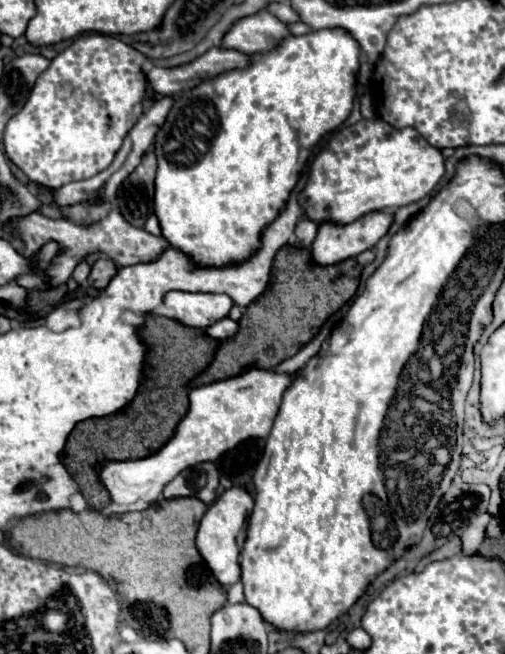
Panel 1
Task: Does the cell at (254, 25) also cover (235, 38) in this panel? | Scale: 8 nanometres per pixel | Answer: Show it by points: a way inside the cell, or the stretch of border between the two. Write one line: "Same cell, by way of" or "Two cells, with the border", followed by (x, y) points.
Same cell, by way of (237, 31)

